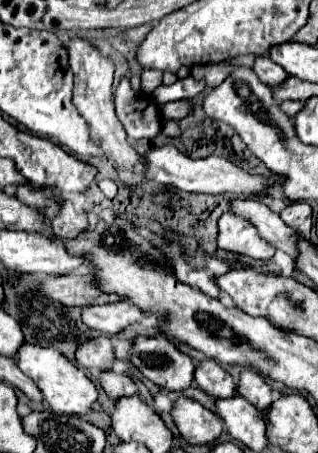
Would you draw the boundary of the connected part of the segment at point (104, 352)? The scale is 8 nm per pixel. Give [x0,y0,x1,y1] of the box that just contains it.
[76,336,114,372]

